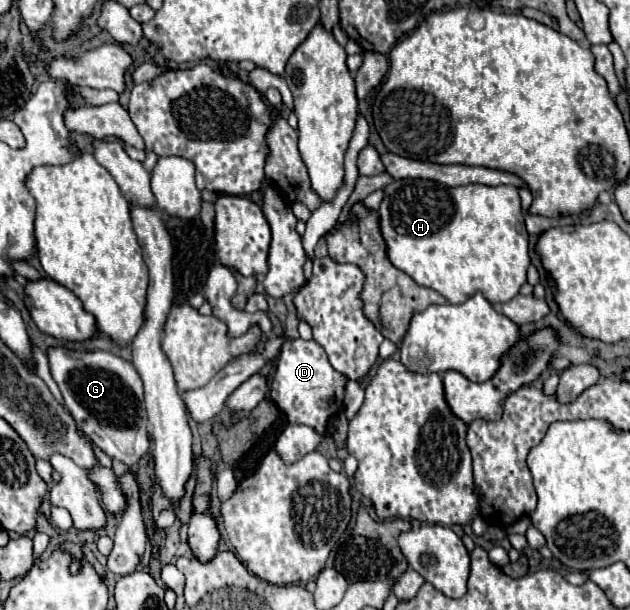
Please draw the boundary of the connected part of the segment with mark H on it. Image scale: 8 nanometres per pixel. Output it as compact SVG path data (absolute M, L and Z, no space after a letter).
M400 179L384 187L386 195L378 209L380 227L388 243L388 259L394 267L410 275L418 285L430 287L444 295L448 303L464 303L474 293L482 293L492 305L506 303L518 295L526 283L526 271L530 265L528 255L528 231L520 209L518 189L512 185L464 185L446 187L426 179Z

